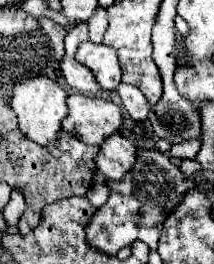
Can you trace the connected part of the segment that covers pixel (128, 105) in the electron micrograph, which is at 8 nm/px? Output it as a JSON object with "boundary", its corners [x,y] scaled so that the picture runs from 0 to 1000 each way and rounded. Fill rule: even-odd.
{"boundary":[[[556,318],[547,333],[556,364],[565,364],[565,386],[584,402],[584,417],[603,424],[603,439],[640,462],[668,462],[687,455],[687,432],[696,432],[696,394],[668,364],[668,348],[612,318]]]}

